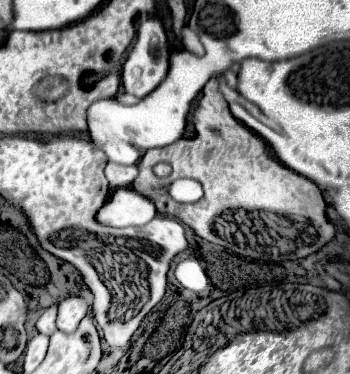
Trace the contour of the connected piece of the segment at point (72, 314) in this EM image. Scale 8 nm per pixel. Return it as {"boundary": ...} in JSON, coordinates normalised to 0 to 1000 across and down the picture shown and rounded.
{"boundary":[[[194,791],[171,807],[171,824],[166,824],[166,877],[177,888],[211,888],[229,866],[229,856],[251,840],[257,829],[257,813],[234,797],[234,791]]]}

